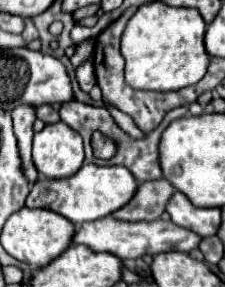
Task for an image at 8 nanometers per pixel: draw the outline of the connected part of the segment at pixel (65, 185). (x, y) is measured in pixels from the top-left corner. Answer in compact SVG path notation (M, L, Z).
M84 163L84 167L80 167L80 171L68 179L38 179L32 185L32 191L26 199L26 207L44 207L44 209L52 209L60 215L64 215L66 219L70 219L74 225L82 225L86 221L96 221L102 219L114 211L118 211L120 207L124 207L132 195L136 193L136 179L134 175L122 167L100 167L100 165L92 165L92 163Z

